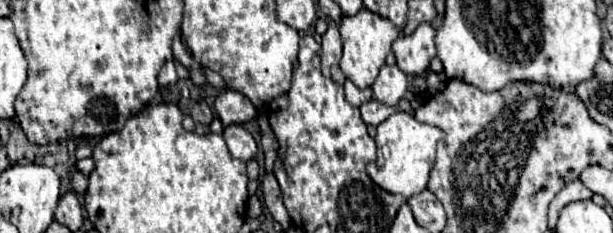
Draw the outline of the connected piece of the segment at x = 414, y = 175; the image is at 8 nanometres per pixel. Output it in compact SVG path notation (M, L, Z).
M396 111L384 123L378 125L376 145L378 145L378 161L366 167L370 179L380 185L384 191L398 193L404 199L420 193L428 185L428 175L436 159L436 145L444 137L444 131L438 127L420 123L412 113Z

